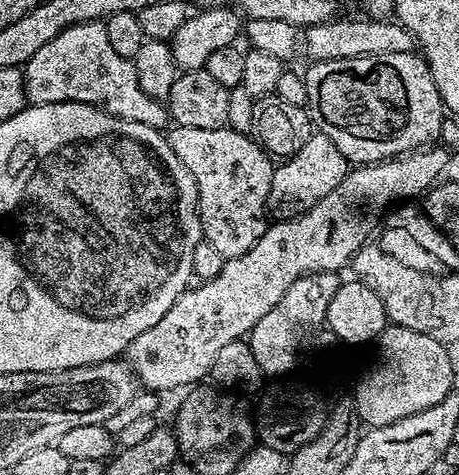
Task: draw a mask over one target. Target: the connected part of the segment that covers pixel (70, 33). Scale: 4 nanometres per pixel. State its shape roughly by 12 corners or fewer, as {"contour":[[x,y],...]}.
{"contour":[[102,22],[60,32],[24,64],[31,103],[83,102],[162,130]]}

